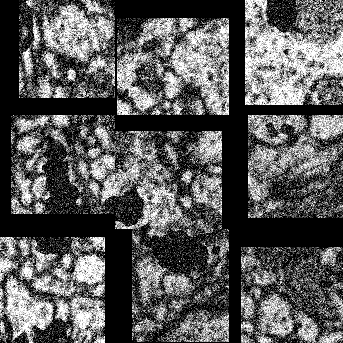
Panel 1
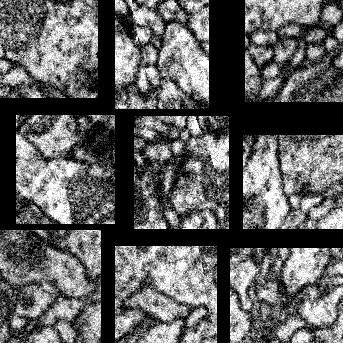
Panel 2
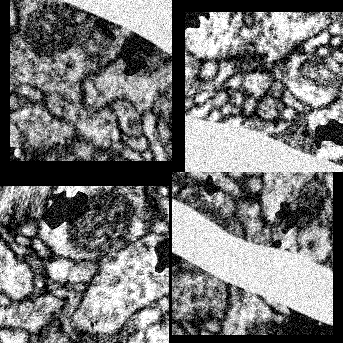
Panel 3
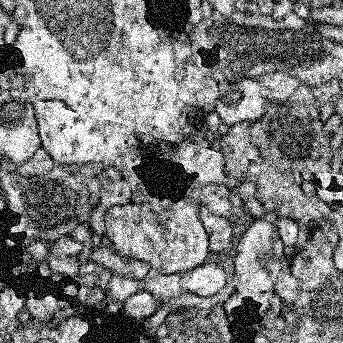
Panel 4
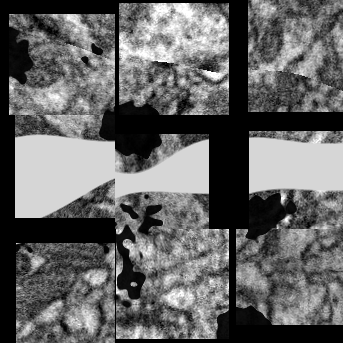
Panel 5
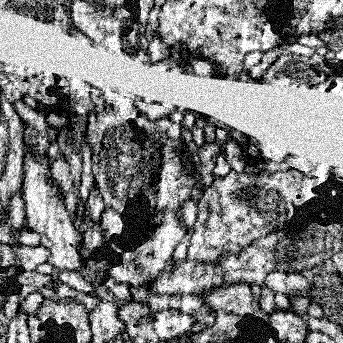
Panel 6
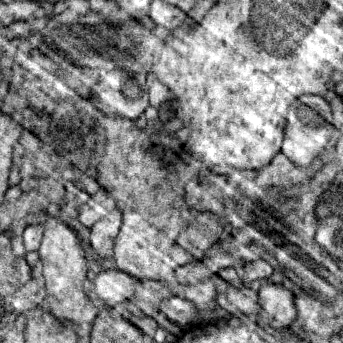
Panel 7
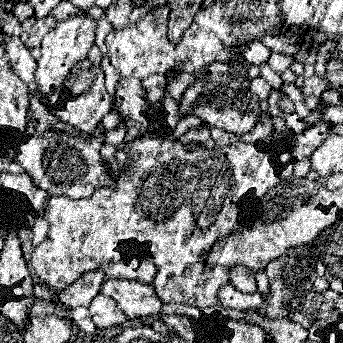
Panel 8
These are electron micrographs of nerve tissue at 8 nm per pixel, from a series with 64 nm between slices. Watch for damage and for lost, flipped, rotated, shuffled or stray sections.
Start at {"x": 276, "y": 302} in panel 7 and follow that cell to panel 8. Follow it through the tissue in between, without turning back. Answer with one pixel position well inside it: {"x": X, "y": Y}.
{"x": 240, "y": 339}

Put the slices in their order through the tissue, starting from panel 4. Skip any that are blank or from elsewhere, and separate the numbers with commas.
4, 7, 1, 5, 6, 2, 3, 8

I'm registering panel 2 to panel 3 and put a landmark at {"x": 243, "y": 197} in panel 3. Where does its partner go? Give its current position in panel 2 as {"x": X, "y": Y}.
{"x": 275, "y": 81}

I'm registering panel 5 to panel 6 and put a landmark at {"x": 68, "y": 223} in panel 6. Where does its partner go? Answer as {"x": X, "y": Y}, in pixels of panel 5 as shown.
{"x": 312, "y": 228}

